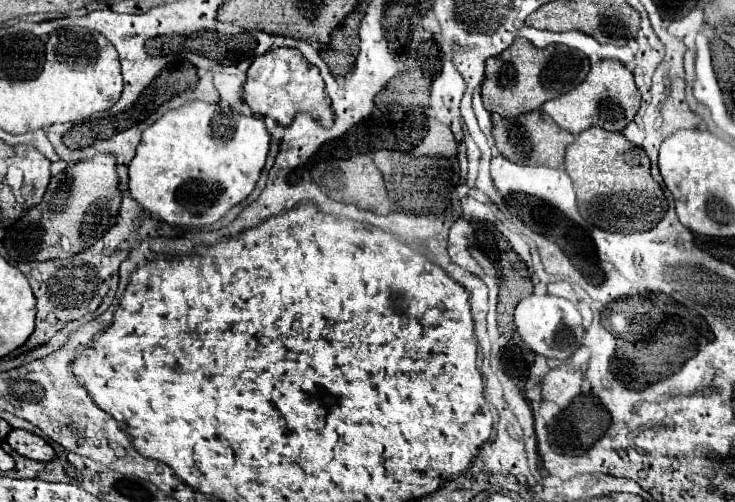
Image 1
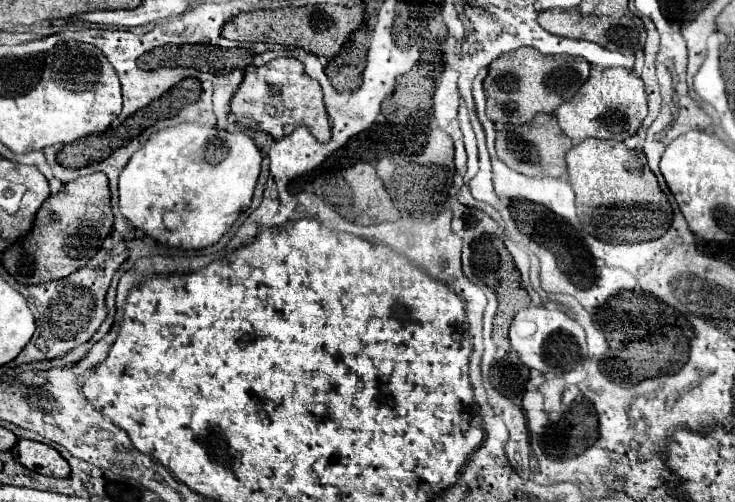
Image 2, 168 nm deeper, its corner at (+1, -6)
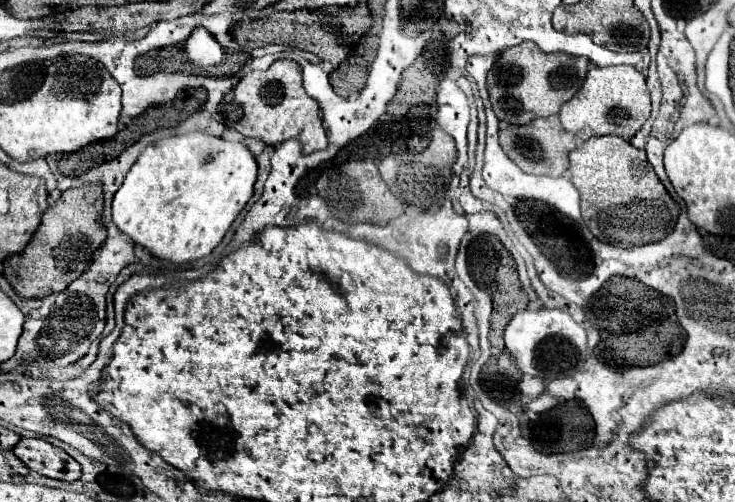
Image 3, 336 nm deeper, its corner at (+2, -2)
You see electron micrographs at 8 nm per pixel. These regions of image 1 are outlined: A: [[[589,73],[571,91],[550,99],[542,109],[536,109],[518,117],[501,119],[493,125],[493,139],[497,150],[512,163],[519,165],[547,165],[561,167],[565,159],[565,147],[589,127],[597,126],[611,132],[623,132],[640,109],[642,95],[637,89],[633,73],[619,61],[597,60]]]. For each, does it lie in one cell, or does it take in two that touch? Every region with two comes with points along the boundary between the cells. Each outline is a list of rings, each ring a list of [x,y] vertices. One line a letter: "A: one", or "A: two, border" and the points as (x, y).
A: two, border (542, 111), (558, 126), (564, 128), (572, 135)

